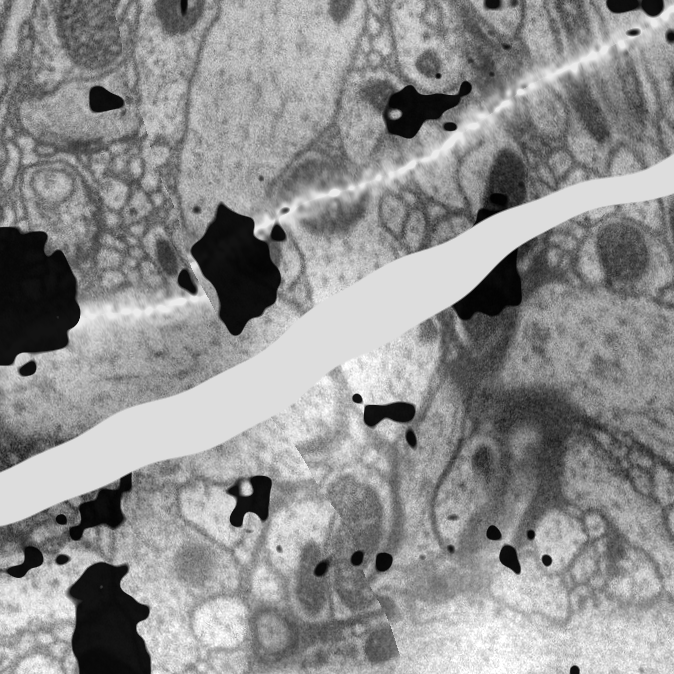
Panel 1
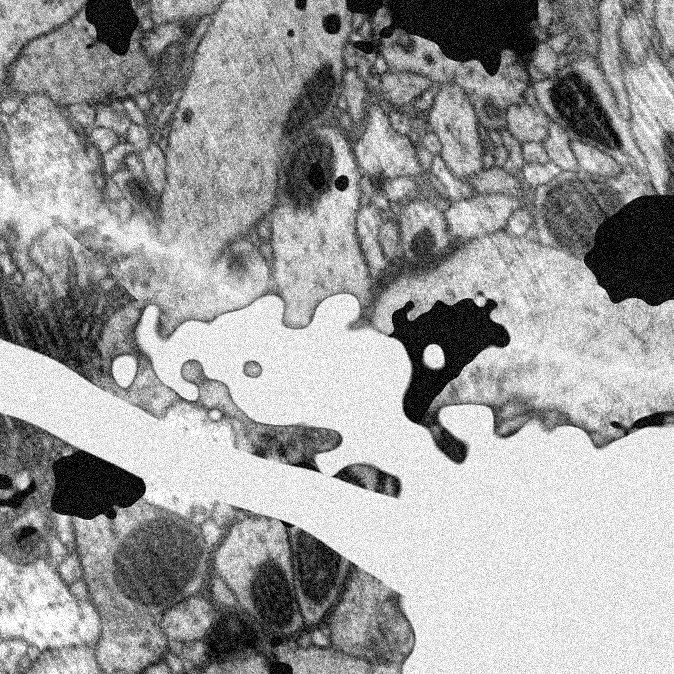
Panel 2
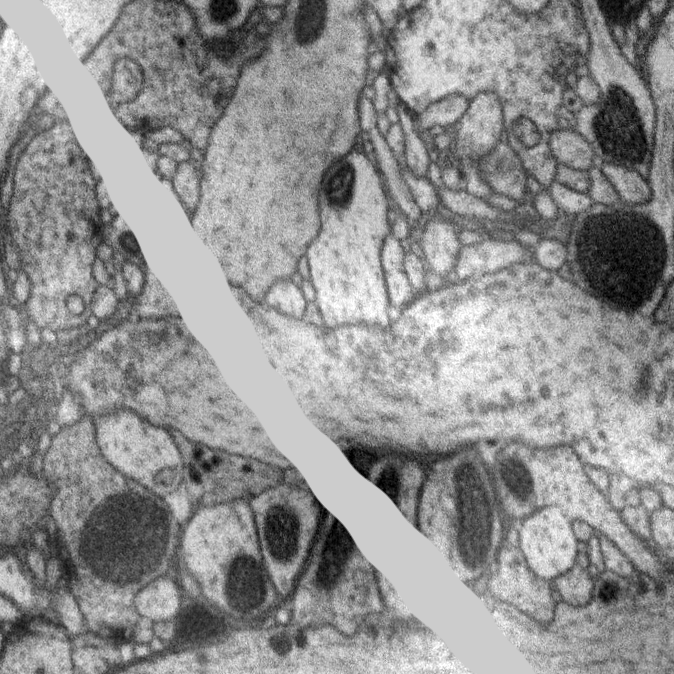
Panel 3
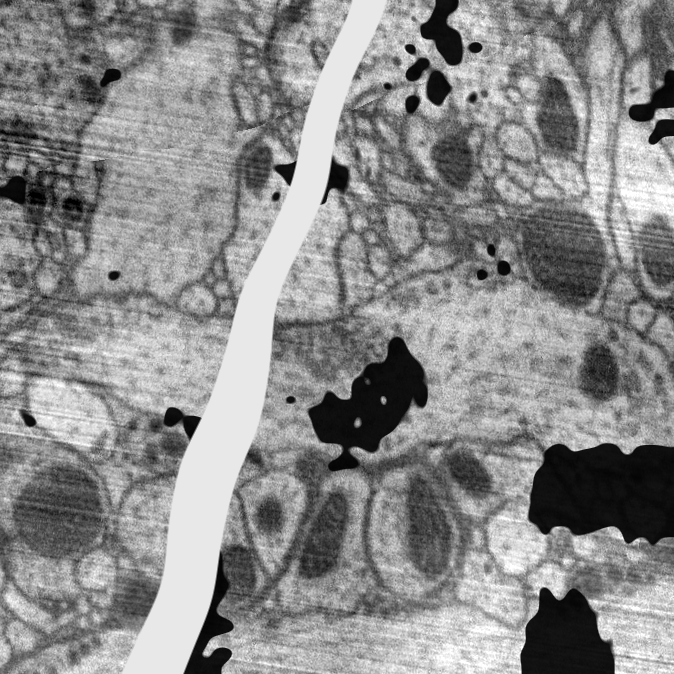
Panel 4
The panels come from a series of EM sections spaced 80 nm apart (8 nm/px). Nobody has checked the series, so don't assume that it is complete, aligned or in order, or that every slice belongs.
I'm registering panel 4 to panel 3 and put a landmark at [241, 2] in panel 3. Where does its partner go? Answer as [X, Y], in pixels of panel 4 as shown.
[106, 3]

